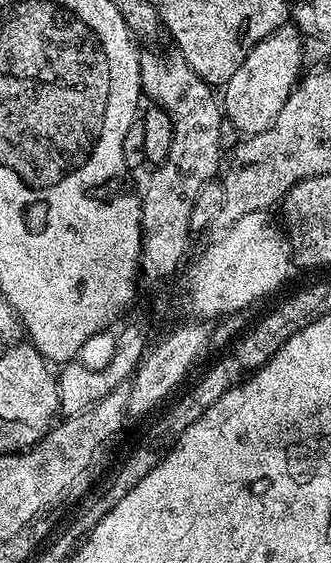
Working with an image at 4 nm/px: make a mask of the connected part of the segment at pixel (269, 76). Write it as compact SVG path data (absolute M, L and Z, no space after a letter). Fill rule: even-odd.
M292 26L280 27L255 43L246 61L238 65L238 73L223 84L223 114L239 129L241 136L257 135L270 129L270 125L274 125L274 117L282 113L282 105L286 105L290 93L296 89L302 75L300 66L304 63L304 43L300 40L299 29Z

